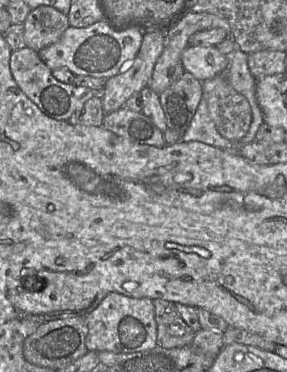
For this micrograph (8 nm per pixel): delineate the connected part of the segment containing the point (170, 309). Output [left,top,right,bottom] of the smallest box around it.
[153,299,196,348]

